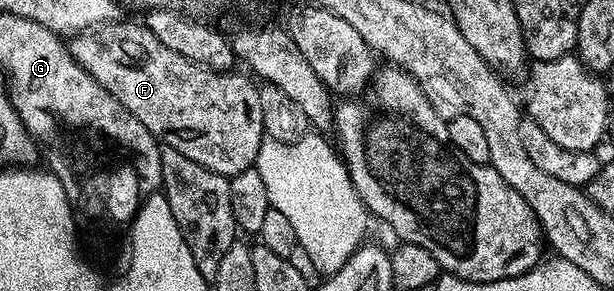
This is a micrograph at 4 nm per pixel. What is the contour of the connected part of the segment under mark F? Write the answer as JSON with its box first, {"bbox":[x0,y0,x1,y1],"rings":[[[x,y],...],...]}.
{"bbox":[69,22,265,178],"rings":[[[135,22],[135,24],[123,23],[104,24],[102,28],[93,28],[90,32],[74,33],[69,40],[72,58],[106,92],[113,94],[113,98],[117,98],[117,102],[121,102],[121,106],[125,106],[125,110],[129,110],[129,114],[133,114],[133,118],[137,118],[137,122],[141,122],[141,126],[145,126],[145,130],[152,132],[160,145],[177,150],[177,154],[185,154],[185,158],[193,158],[193,162],[205,166],[205,170],[213,170],[217,174],[228,178],[235,176],[238,172],[245,171],[246,168],[252,167],[259,153],[259,148],[263,145],[265,139],[258,87],[254,83],[251,85],[243,76],[235,76],[236,73],[234,71],[214,72],[212,68],[202,68],[200,64],[194,64],[189,58],[181,58],[181,54],[173,54],[173,50],[169,50],[169,46],[164,46],[162,42],[157,42],[157,38],[153,38],[153,34],[149,34],[149,30],[141,22]]]}

